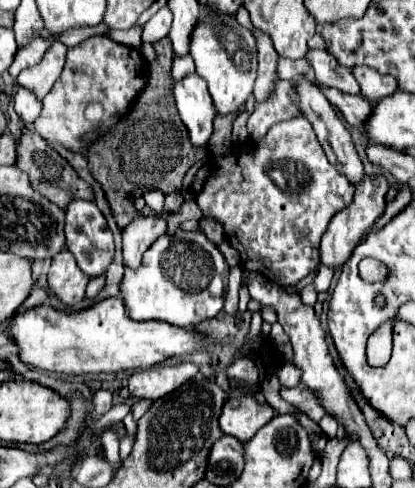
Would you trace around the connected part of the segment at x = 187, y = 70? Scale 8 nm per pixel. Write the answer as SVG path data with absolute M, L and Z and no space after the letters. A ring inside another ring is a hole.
M174 57L174 65L172 65L172 77L182 81L184 77L192 75L194 73L194 61L192 57Z

